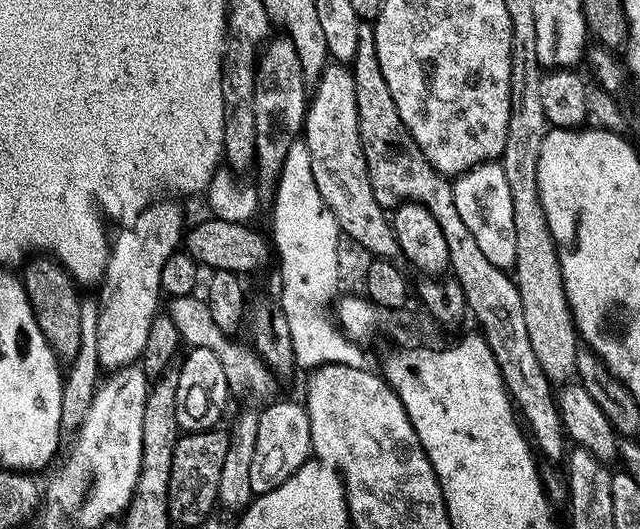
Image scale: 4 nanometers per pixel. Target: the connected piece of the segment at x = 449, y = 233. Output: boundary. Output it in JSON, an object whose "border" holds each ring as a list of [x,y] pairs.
{"border":[[[361,24],[358,28],[358,48],[352,57],[350,69],[360,109],[360,139],[372,187],[377,192],[383,191],[383,186],[388,190],[405,189],[405,199],[423,202],[434,216],[434,220],[438,220],[442,236],[446,236],[446,248],[450,248],[448,264],[451,277],[462,288],[471,317],[473,314],[484,329],[483,341],[492,357],[496,359],[505,390],[525,425],[528,424],[527,429],[537,451],[541,451],[550,460],[561,461],[566,454],[566,433],[554,390],[551,390],[551,381],[538,364],[533,345],[530,344],[526,316],[522,312],[522,296],[515,281],[509,275],[507,278],[504,275],[507,273],[501,267],[486,260],[482,248],[478,248],[478,240],[474,240],[474,232],[466,228],[462,216],[458,216],[458,208],[454,208],[452,182],[428,162],[420,151],[419,144],[413,140],[400,121],[394,96],[390,96],[386,88],[386,76],[382,76],[382,68],[378,64],[376,32],[371,25]]]}

